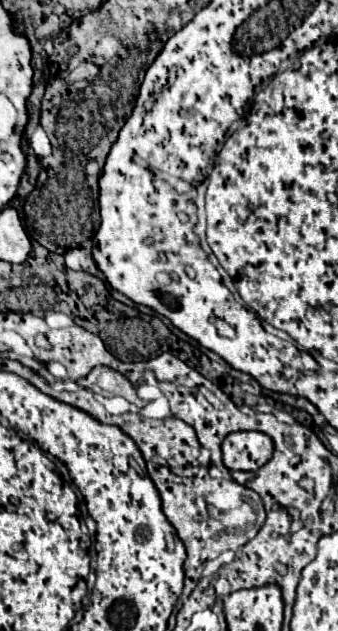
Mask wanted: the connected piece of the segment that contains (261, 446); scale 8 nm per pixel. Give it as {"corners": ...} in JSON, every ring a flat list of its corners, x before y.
{"corners":[[232,432,222,444,224,464,230,470,258,470,264,466,274,452,274,442,268,434,252,432]]}

